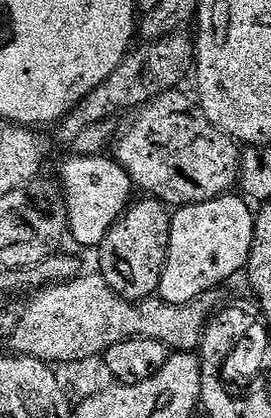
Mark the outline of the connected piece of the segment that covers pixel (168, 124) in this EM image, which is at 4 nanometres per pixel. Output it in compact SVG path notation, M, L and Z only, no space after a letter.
M179 88L168 89L137 108L134 113L136 117L130 118L121 127L120 134L117 137L115 134L110 145L111 156L124 169L133 186L139 192L140 189L144 192L141 194L168 207L196 205L200 201L223 197L238 179L238 148L236 149L235 143L222 130L215 129L206 118L199 117L204 115L194 108L193 98L191 101L186 94L180 92Z

